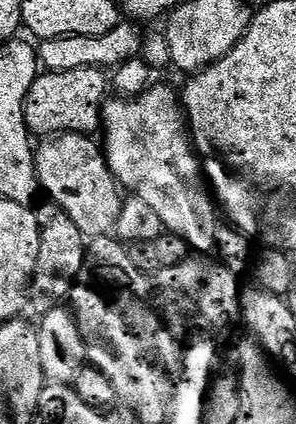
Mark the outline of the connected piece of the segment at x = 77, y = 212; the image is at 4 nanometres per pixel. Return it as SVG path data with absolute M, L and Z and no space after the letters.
M59 134L44 139L42 146L36 147L37 178L40 189L53 197L52 201L60 206L80 228L85 236L105 236L119 226L119 212L123 201L123 190L113 173L109 170L109 162L105 151L87 134Z

